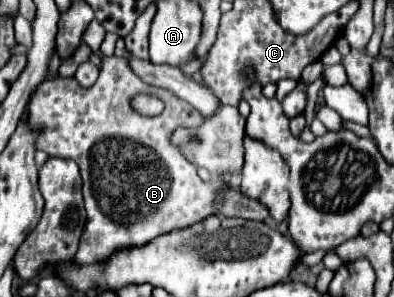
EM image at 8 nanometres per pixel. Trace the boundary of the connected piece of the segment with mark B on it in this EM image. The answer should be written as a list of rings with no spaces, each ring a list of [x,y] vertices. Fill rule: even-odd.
[[[92,21],[84,31],[84,43],[102,61],[100,77],[92,87],[84,89],[74,79],[56,75],[38,85],[28,105],[30,121],[44,127],[44,133],[36,141],[38,149],[46,151],[50,157],[76,161],[84,181],[82,193],[88,223],[72,263],[94,265],[108,261],[118,249],[146,245],[164,233],[172,233],[172,229],[186,229],[186,225],[194,225],[212,213],[266,221],[268,209],[244,197],[239,188],[222,182],[206,183],[196,175],[196,167],[170,143],[170,135],[176,127],[200,127],[204,117],[200,117],[192,105],[168,93],[168,89],[156,89],[144,83],[132,73],[128,61],[116,55],[106,57],[100,51],[104,35],[106,31],[98,21]],[[142,91],[158,91],[158,99],[164,101],[166,109],[156,117],[136,113],[132,109],[132,97]],[[219,190],[225,193],[224,205],[214,205]]]

